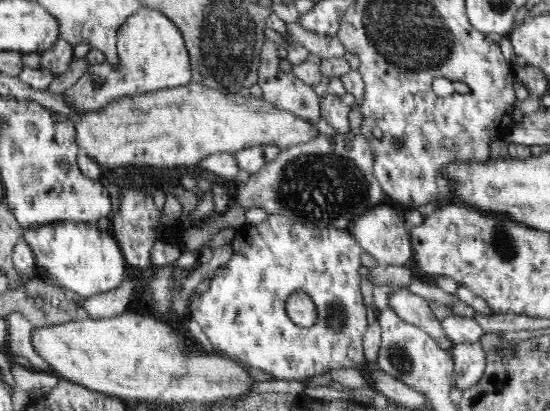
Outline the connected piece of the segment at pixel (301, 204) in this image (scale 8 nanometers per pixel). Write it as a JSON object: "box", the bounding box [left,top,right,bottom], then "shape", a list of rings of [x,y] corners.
{"box":[232,133,384,230],"shape":[[[362,133],[320,134],[310,143],[286,148],[274,162],[262,167],[250,176],[245,184],[238,184],[238,195],[232,204],[243,208],[261,208],[267,214],[290,217],[294,222],[312,228],[336,228],[348,230],[350,225],[362,215],[382,203],[384,190],[374,174],[374,150]]]}

